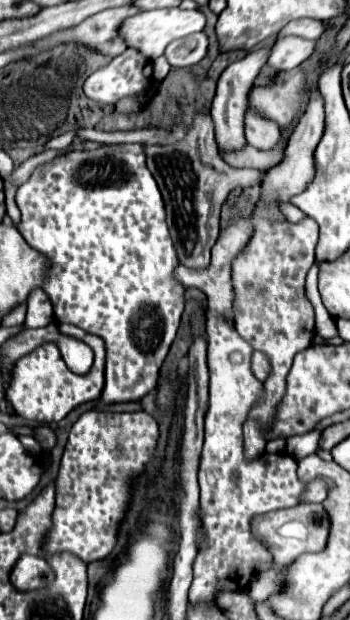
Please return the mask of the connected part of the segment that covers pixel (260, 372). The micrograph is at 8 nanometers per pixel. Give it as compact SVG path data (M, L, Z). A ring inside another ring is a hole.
M261 352L253 354L253 358L251 358L251 370L253 370L253 376L259 382L263 382L269 376L269 360L265 358L265 354L261 354Z

